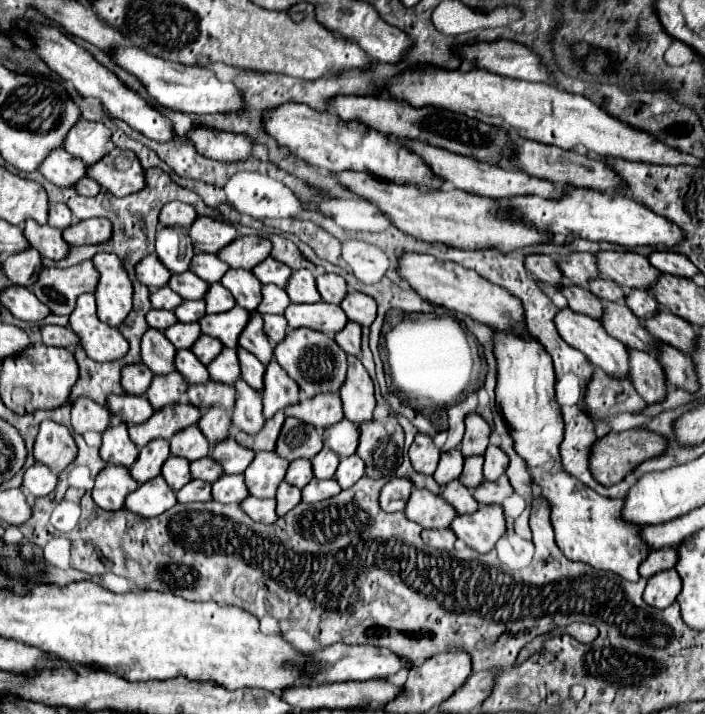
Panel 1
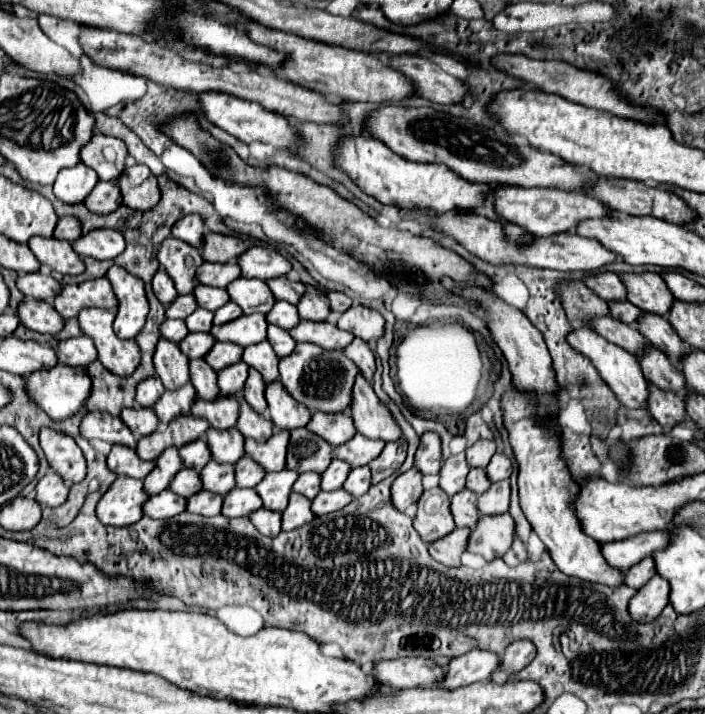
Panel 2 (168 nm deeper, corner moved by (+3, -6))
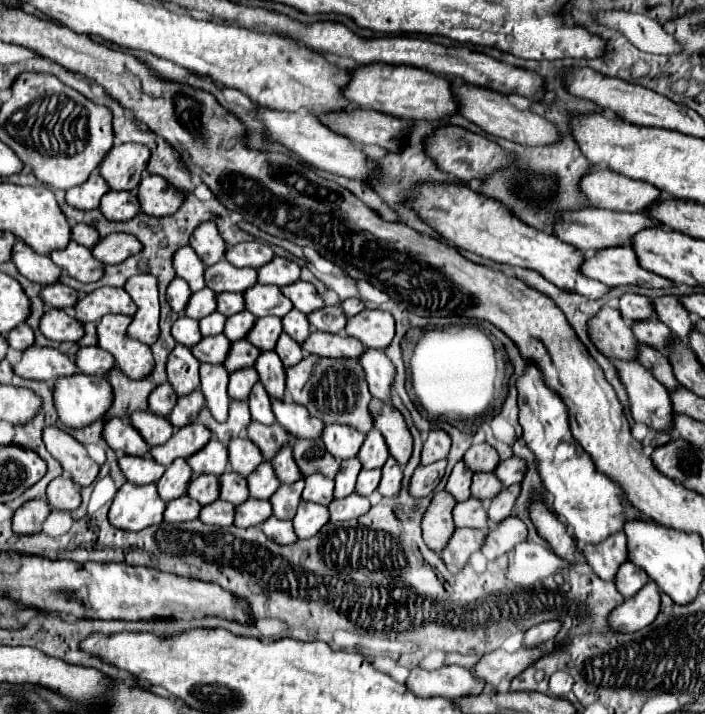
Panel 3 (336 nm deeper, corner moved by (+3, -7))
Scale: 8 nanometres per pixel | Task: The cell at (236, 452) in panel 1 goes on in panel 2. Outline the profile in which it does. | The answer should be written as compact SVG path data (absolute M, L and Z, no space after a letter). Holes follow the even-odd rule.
M245 457L235 465L235 477L237 477L237 487L253 489L265 477L265 469L253 459Z

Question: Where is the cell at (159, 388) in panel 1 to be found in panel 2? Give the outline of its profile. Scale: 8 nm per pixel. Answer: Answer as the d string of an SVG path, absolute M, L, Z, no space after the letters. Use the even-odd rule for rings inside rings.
M191 383L183 385L177 391L165 391L165 395L153 407L159 417L159 429L165 429L169 421L175 419L177 415L189 415L195 397L197 397L197 391Z

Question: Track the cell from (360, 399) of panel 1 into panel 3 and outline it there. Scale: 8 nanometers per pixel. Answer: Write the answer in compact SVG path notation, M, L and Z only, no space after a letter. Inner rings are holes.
M373 398L369 402L369 412L373 416L373 426L383 434L391 456L403 466L413 450L413 438L407 430L403 414L389 402Z

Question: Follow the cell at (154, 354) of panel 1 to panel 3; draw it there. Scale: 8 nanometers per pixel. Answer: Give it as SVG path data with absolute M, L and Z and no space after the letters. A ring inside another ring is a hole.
M177 344L167 358L167 380L177 396L199 388L199 362L187 346Z

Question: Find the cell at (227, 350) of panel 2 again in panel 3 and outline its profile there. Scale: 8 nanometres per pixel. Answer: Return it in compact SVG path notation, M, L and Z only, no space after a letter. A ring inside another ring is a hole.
M237 340L231 344L223 366L227 372L235 372L239 368L253 366L253 360L257 360L259 354L261 354L261 350L253 348L253 344L249 344L247 340Z

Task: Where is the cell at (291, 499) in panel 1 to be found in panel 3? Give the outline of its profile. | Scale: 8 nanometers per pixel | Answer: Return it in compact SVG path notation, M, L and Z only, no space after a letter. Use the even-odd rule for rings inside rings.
M301 500L297 514L291 522L297 538L309 538L309 536L315 536L329 522L329 512L321 504Z

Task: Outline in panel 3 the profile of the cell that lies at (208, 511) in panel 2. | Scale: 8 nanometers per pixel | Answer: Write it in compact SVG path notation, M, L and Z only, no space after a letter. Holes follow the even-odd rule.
M215 500L213 504L205 504L199 512L199 520L205 524L217 524L217 526L229 526L233 524L233 504L225 500Z

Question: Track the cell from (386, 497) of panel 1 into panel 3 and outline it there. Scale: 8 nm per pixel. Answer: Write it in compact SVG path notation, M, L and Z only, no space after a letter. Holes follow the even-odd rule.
M447 460L433 462L431 466L417 466L417 470L411 478L411 484L409 484L409 494L413 498L429 496L435 490L435 486L439 484L439 480L443 478L445 466L447 466Z

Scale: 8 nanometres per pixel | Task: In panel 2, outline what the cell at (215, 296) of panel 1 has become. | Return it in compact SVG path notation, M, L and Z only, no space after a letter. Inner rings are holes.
M229 301L225 307L217 309L215 311L215 325L223 325L223 323L229 323L233 319L239 319L243 315L241 307L237 307L233 301Z

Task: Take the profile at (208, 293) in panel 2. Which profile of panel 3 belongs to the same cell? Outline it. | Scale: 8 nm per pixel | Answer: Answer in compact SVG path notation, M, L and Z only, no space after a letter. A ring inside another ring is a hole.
M219 292L217 294L217 310L223 316L237 314L243 308L245 308L245 304L243 304L243 296L241 294L237 294L237 292Z

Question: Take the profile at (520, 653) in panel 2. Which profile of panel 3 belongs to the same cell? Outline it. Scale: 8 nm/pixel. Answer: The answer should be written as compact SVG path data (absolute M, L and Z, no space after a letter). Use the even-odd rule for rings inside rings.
M553 620L551 622L541 622L541 624L537 624L537 626L533 626L533 628L529 628L525 632L523 646L533 648L537 644L543 644L543 642L553 640L555 634L557 634L557 622L553 622Z

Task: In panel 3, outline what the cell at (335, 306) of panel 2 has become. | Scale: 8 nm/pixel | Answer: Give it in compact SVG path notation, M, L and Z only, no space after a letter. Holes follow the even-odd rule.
M347 298L347 300L341 302L341 308L343 308L345 316L355 316L357 312L361 312L365 308L365 304L361 300L357 300L357 298Z

